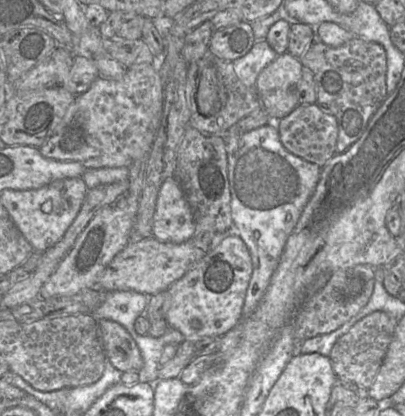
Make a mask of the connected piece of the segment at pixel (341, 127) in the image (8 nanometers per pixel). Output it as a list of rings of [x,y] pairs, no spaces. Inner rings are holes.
[[[315,34],[299,59],[303,67],[309,69],[314,76],[316,104],[336,118],[336,152],[342,153],[361,137],[371,117],[388,97],[385,49],[378,43],[359,38],[352,38],[340,47],[330,47]]]

